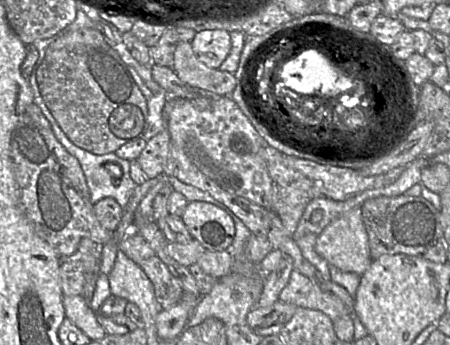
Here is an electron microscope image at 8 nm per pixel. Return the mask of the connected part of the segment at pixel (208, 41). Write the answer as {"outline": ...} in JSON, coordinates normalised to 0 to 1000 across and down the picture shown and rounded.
{"outline":[[[504,87],[444,90],[418,122],[440,174],[462,197],[487,197],[513,139]]]}

